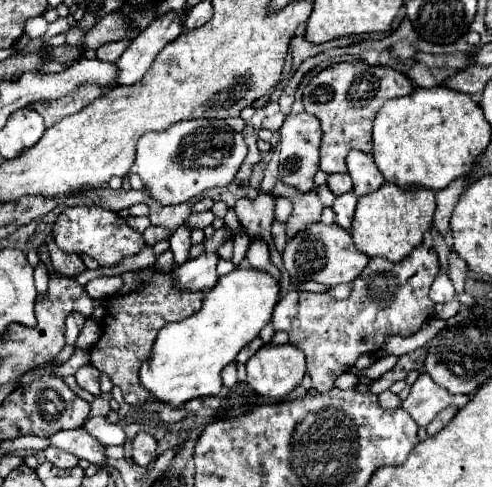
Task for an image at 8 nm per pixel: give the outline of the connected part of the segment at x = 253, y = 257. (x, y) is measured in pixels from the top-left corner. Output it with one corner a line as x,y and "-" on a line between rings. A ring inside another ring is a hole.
252,239
246,251
246,261
254,269
274,269
270,261
270,243
264,239

